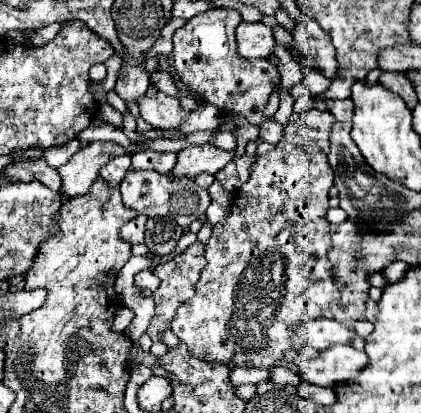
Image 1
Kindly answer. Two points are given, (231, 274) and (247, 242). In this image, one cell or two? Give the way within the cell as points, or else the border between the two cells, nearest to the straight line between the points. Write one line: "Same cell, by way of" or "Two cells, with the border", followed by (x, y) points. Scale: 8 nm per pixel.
Same cell, by way of (237, 266)

